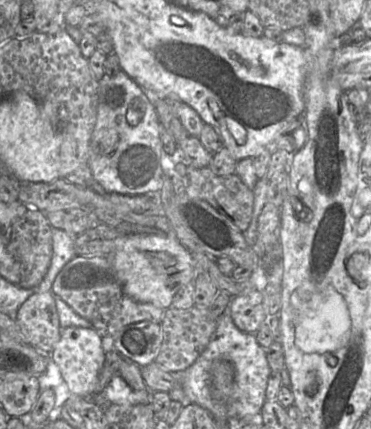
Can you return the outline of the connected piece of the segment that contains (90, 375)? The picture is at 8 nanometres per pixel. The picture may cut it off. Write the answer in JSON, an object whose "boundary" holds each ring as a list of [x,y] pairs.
{"boundary":[[[69,326],[61,328],[60,339],[48,356],[58,366],[70,392],[90,398],[97,394],[99,375],[104,367],[107,351],[112,351],[111,346],[97,334],[94,328]]]}

